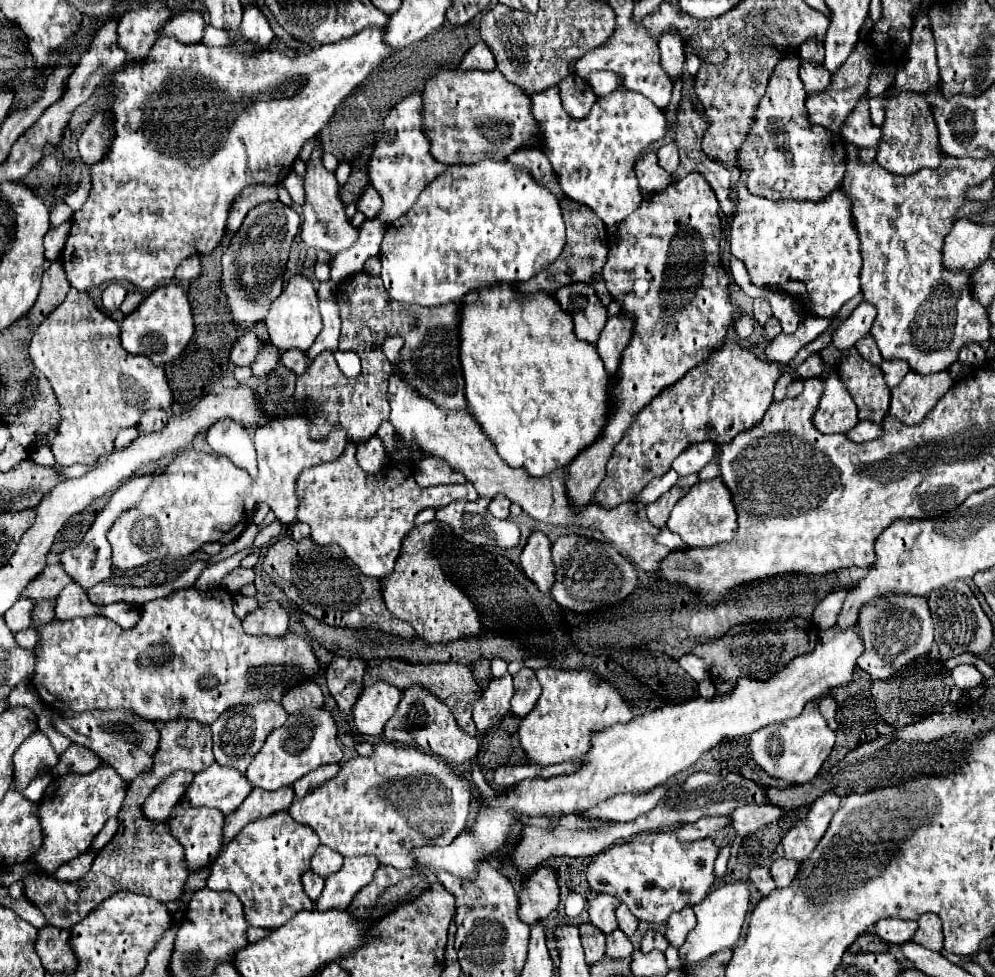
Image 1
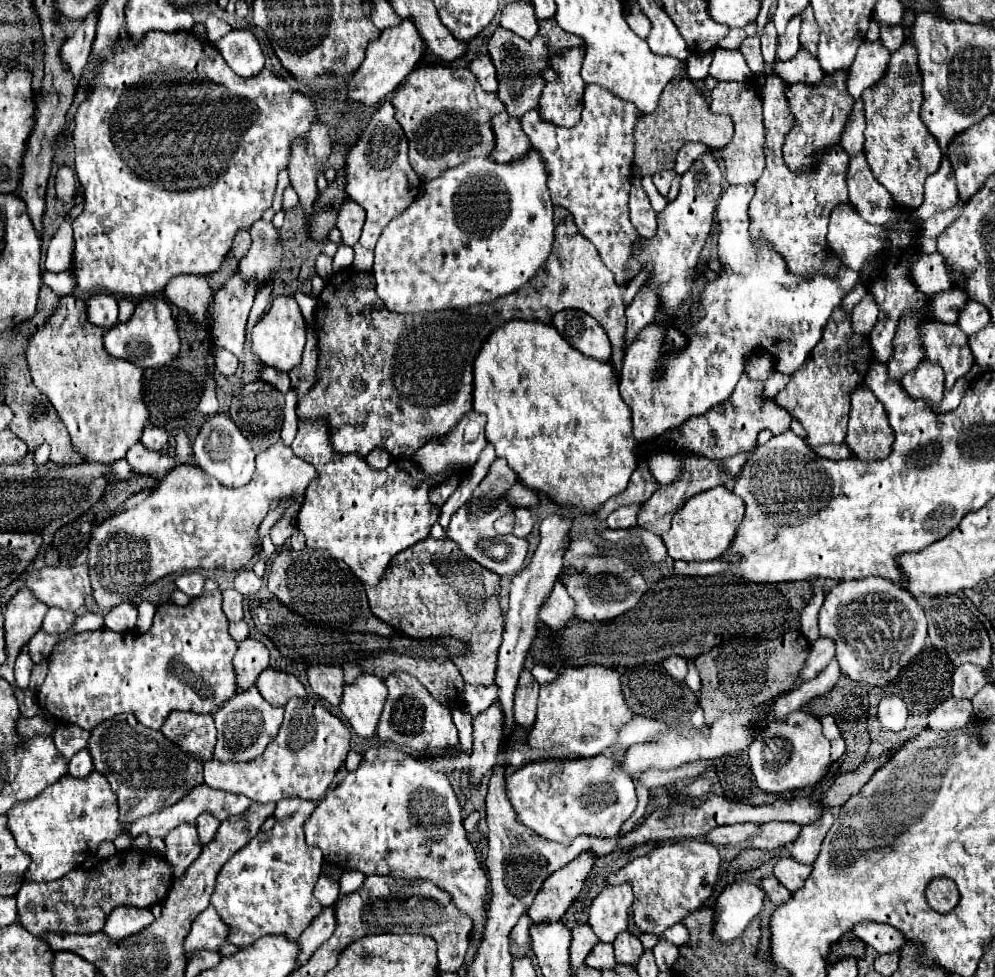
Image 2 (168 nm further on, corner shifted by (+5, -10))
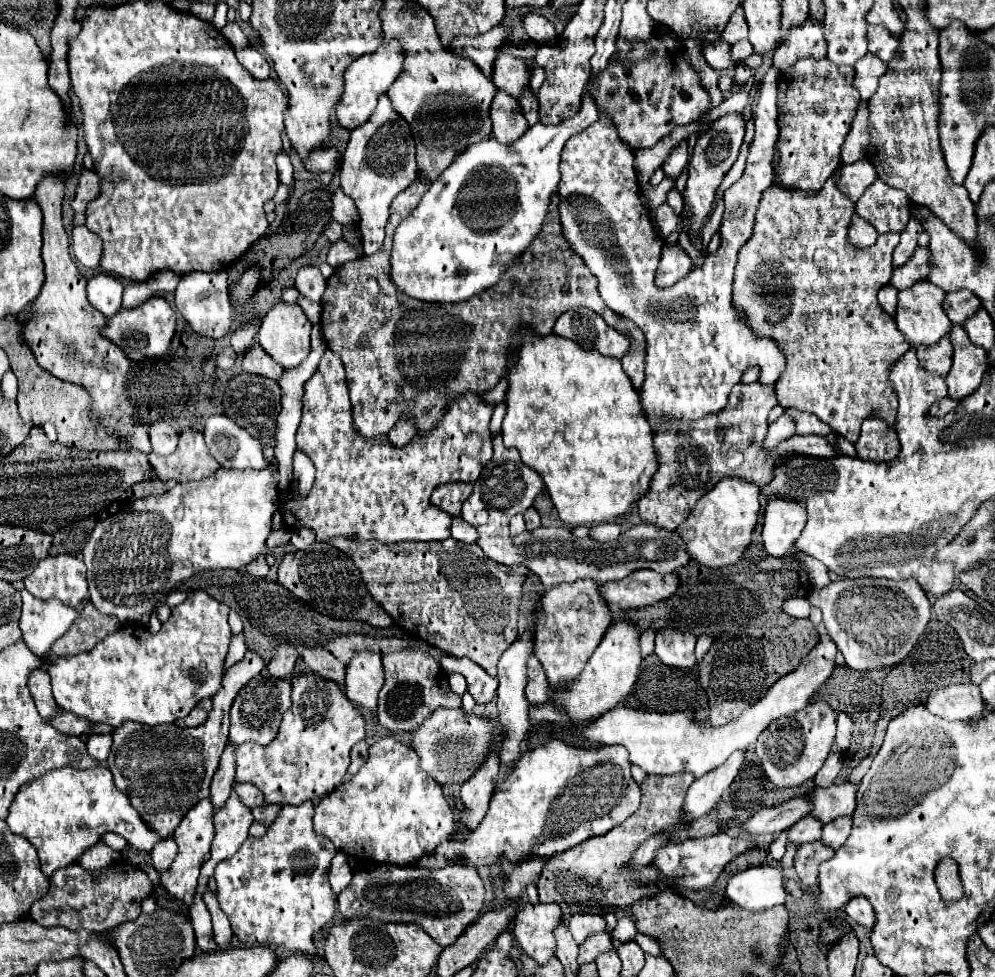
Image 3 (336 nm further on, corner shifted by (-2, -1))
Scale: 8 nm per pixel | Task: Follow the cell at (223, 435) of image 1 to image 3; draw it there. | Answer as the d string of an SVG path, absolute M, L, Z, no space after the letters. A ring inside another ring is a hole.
M215 414L205 420L203 438L209 454L223 468L245 470L267 466L261 454L261 442L225 414Z

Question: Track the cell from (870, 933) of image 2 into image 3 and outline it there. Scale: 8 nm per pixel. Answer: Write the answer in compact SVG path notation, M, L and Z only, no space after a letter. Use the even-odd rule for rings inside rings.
M857 896L855 900L851 900L845 908L845 912L861 926L867 926L867 928L873 928L875 926L875 910L873 906L869 904L867 898L863 896Z

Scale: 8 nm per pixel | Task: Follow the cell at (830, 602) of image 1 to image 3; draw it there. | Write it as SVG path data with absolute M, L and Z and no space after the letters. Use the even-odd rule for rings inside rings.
M839 578L833 580L823 590L813 590L809 596L813 606L819 606L823 612L823 624L841 650L847 666L853 670L879 670L901 664L913 646L917 646L919 638L923 636L929 618L931 618L931 604L915 580L887 580L887 578Z

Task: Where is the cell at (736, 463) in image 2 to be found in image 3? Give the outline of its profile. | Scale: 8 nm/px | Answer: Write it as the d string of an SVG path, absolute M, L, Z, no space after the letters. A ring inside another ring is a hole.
M783 414L783 416L779 416L771 426L769 426L769 432L767 432L767 438L763 440L763 450L767 450L767 452L771 452L771 450L775 450L783 440L787 440L787 438L791 438L793 434L795 434L795 430L793 430L793 420L787 416L787 414Z

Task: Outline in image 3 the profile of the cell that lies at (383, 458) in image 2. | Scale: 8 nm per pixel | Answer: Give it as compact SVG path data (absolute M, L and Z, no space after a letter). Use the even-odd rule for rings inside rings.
M403 420L403 422L399 422L399 424L387 434L387 438L389 438L389 442L391 442L395 448L403 448L405 444L409 444L409 440L411 440L415 434L417 434L417 430L415 430L413 422L411 422L411 420Z

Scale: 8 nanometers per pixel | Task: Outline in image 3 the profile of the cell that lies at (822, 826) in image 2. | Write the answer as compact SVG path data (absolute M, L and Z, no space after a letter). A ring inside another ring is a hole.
M835 818L833 822L829 824L823 824L823 834L821 834L821 842L833 850L837 850L843 840L847 840L849 836L849 830L851 830L851 820L845 818Z

